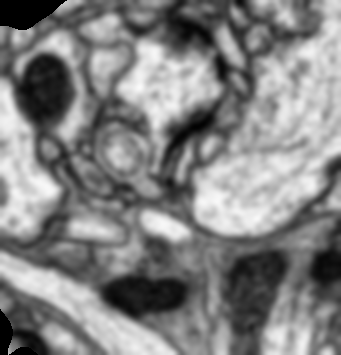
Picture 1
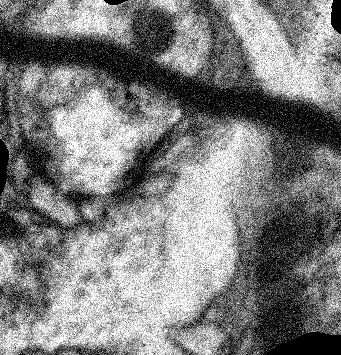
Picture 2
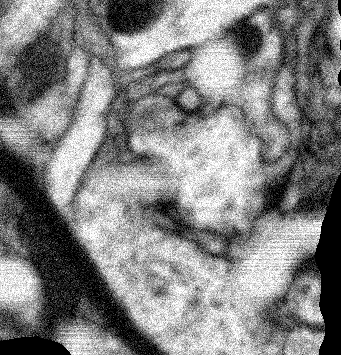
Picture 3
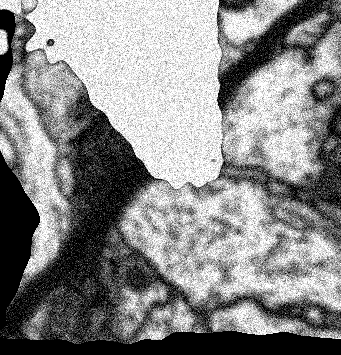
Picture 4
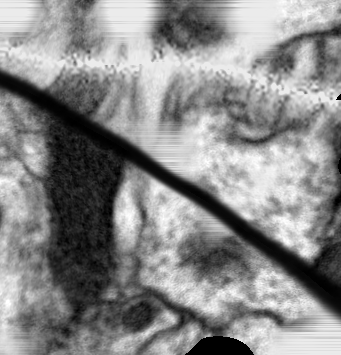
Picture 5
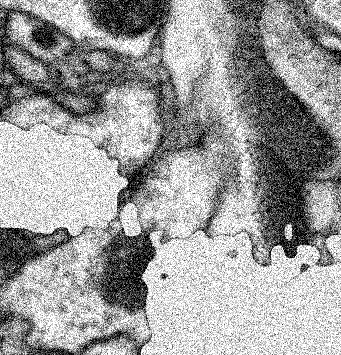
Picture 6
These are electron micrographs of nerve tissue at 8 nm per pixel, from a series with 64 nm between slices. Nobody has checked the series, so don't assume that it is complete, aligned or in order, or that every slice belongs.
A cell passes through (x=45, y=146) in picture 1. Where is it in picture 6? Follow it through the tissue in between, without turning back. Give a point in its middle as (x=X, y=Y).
(x=98, y=61)

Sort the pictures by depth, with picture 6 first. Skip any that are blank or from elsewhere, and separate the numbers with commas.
6, 5, 4, 3, 2, 1

